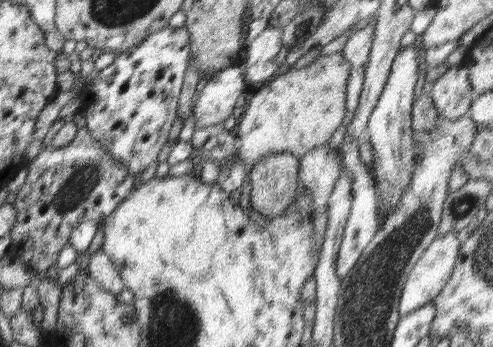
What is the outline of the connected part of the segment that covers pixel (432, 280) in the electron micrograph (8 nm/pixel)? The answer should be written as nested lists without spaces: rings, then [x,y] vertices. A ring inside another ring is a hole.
[[[456,233],[438,235],[430,243],[430,246],[426,248],[414,265],[414,268],[409,272],[408,278],[404,283],[399,300],[400,316],[406,316],[409,312],[414,312],[417,308],[432,303],[434,298],[440,294],[440,291],[452,276],[461,245],[462,243],[458,240]]]

